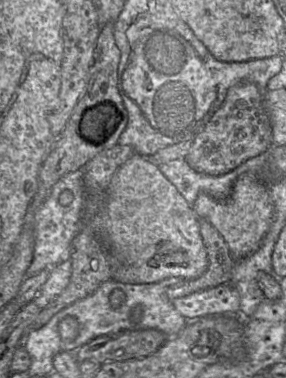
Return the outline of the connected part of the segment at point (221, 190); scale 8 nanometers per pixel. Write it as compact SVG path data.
M173 163L160 165L161 172L175 185L178 191L193 205L200 193L206 193L217 200L227 198L233 188L237 178L233 181L219 182L212 175L201 175L201 173L191 170L190 166L175 166Z

